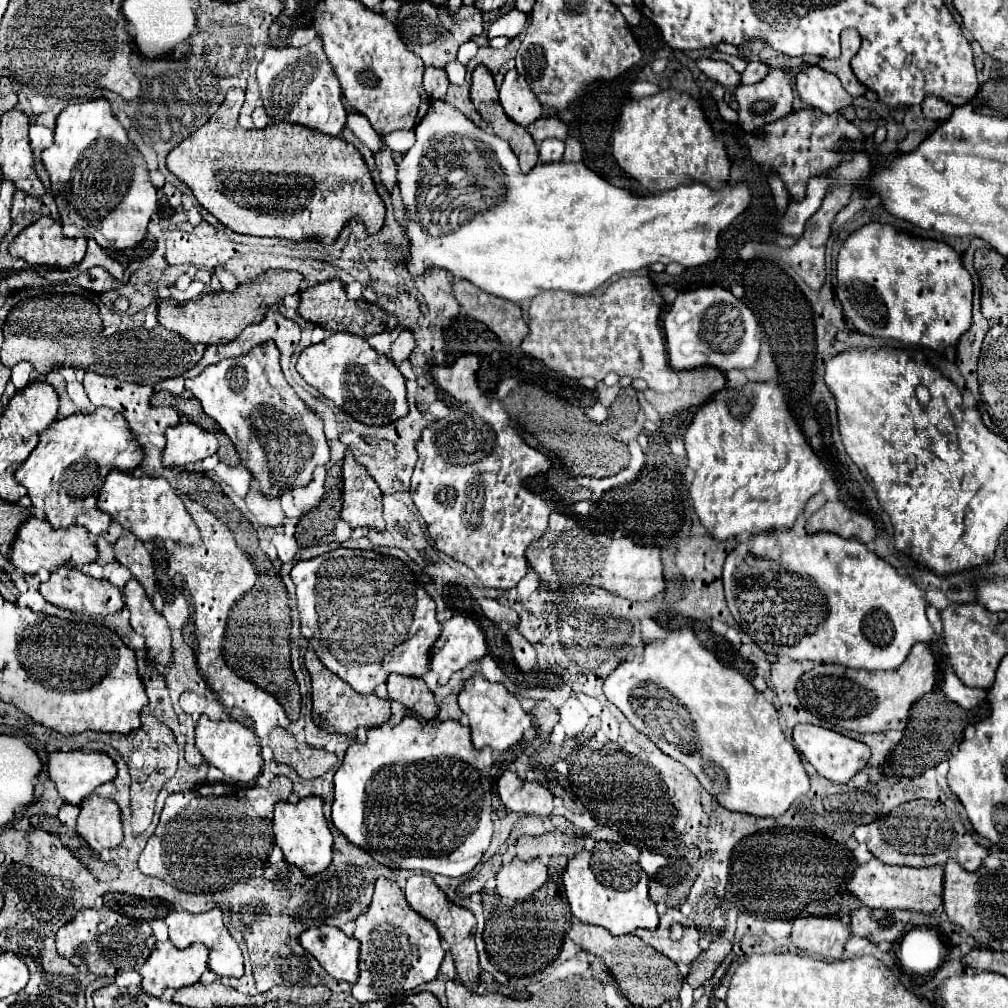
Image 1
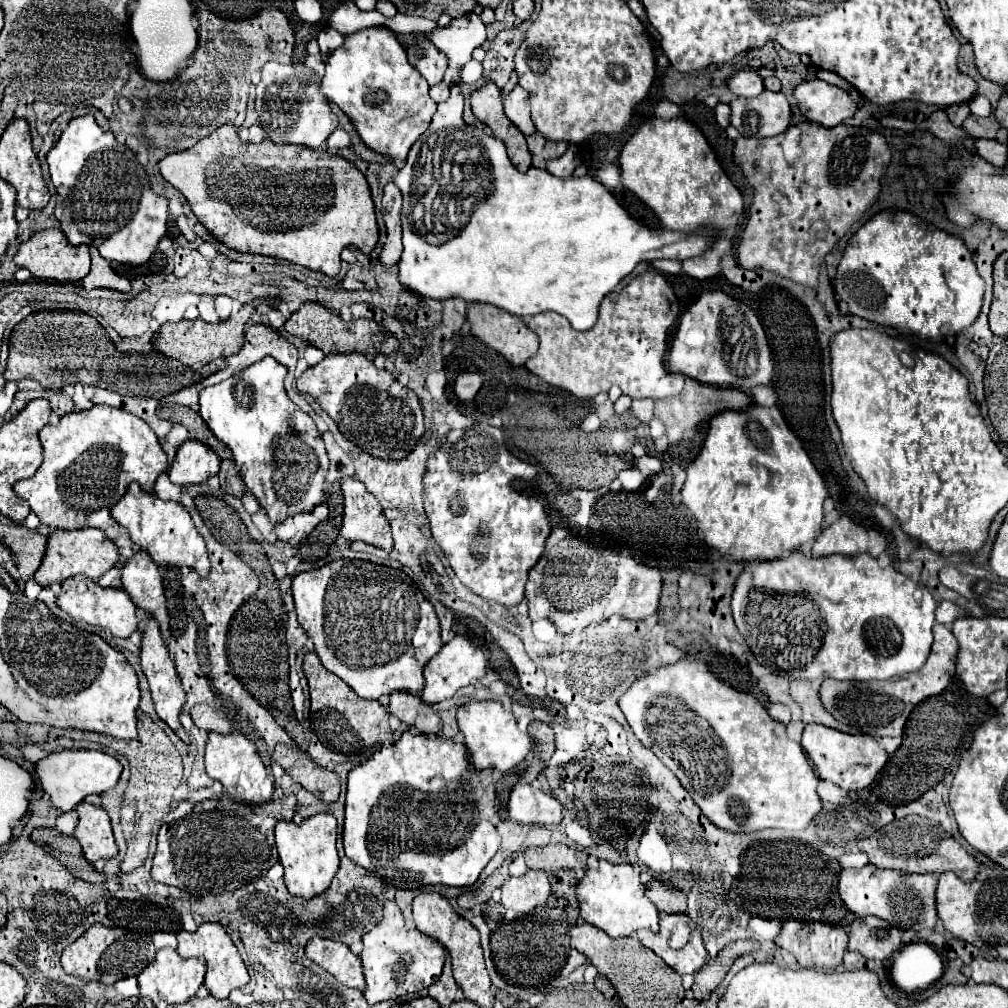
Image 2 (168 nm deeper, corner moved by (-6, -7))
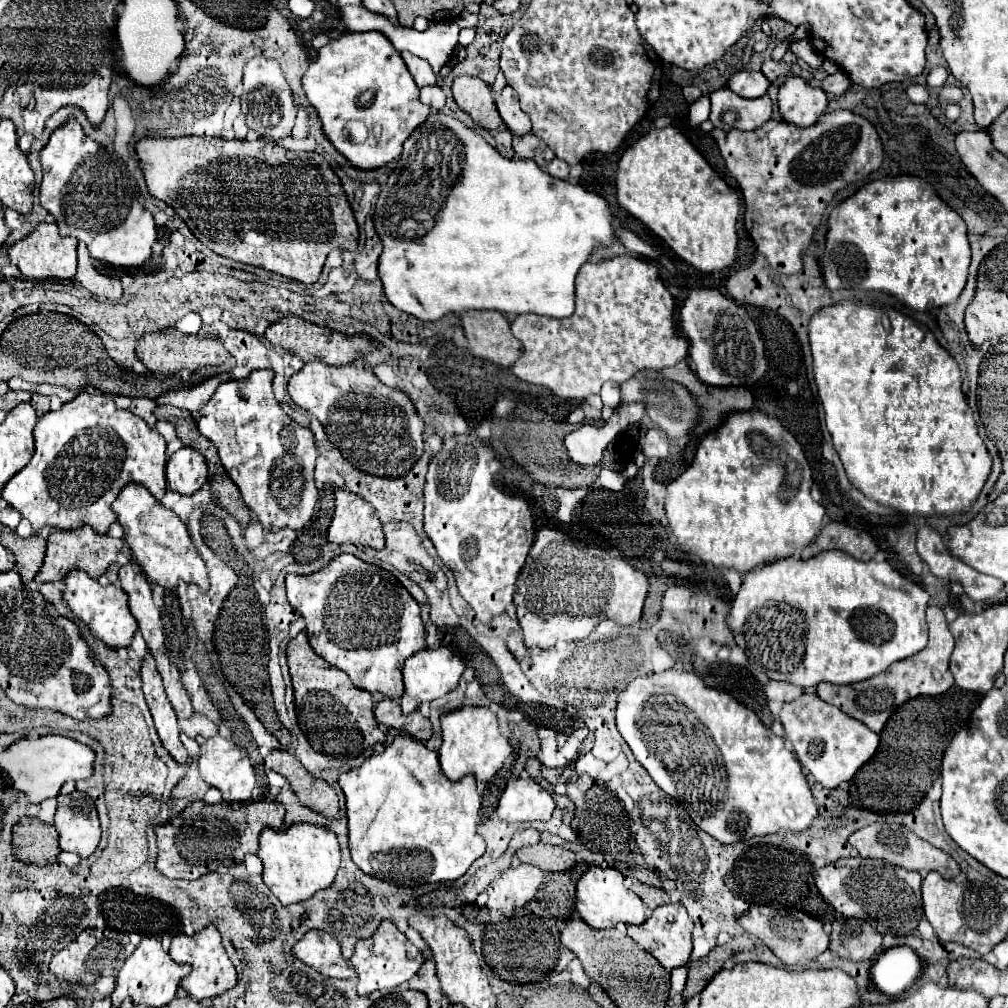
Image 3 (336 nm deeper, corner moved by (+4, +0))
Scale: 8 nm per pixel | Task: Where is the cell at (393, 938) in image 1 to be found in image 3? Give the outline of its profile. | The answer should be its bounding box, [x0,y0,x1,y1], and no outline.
[351,920,425,996]

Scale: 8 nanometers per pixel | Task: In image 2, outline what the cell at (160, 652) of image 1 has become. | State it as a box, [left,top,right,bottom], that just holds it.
[141,615,189,743]

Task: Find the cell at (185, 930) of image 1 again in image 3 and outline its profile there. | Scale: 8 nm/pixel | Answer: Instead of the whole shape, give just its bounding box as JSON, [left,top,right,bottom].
[169,924,237,1000]

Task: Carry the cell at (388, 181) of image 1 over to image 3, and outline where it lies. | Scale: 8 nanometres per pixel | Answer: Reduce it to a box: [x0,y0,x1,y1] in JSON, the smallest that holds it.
[355,216,381,280]

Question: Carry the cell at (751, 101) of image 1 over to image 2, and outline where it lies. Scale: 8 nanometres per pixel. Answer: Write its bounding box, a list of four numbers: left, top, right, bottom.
[731,91,791,137]

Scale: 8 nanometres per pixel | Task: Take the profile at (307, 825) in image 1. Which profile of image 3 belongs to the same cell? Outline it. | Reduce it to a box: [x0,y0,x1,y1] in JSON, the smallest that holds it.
[259,824,339,906]

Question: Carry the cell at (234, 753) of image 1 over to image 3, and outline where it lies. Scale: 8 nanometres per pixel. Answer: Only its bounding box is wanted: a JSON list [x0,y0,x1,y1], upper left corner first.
[199,736,255,802]

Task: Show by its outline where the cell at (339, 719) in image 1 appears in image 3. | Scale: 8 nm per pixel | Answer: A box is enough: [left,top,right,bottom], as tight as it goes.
[287,632,385,758]

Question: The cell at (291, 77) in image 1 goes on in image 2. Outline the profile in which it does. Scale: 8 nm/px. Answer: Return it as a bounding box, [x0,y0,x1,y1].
[255,61,339,149]

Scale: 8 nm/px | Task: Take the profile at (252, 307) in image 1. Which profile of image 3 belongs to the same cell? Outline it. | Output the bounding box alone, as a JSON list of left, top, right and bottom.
[135,328,229,376]

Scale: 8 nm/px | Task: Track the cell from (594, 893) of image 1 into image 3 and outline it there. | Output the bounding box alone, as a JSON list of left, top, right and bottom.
[577,866,645,928]

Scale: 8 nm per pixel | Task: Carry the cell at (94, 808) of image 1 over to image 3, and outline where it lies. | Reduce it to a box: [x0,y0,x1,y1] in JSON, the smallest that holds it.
[55,792,101,858]

